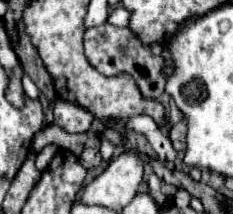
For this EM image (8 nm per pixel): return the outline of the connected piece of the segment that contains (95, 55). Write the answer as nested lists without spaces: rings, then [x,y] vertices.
[[[108,22],[88,28],[84,34],[84,52],[92,68],[96,68],[104,76],[120,76],[120,74],[130,74],[136,80],[136,86],[140,88],[140,94],[144,98],[158,100],[160,94],[164,92],[166,78],[162,74],[164,60],[160,56],[160,46],[146,48],[128,28],[116,28]]]

